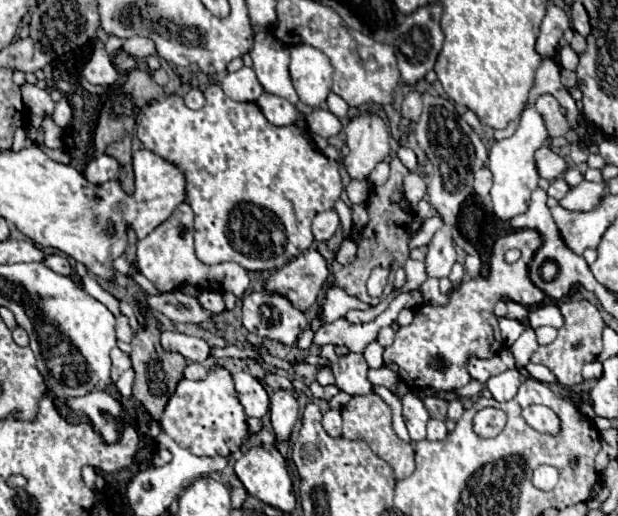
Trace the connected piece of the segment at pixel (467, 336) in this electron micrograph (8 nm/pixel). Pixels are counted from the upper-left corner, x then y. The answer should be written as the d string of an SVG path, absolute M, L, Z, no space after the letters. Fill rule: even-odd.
M516 230L514 234L502 236L494 242L490 256L490 274L478 282L478 278L460 284L448 306L422 304L416 308L414 322L402 326L396 332L394 344L384 350L384 362L396 362L400 366L400 378L410 388L430 386L434 390L456 390L470 382L466 370L468 358L492 358L504 346L500 328L494 316L494 304L498 300L514 300L524 306L534 306L544 300L544 292L536 288L528 274L528 264L542 246L542 236L536 230ZM518 248L522 252L520 260L508 264L504 260L506 250Z

